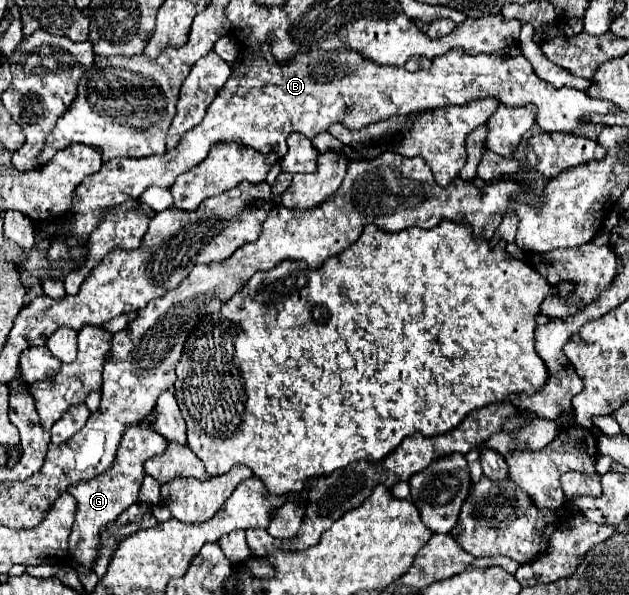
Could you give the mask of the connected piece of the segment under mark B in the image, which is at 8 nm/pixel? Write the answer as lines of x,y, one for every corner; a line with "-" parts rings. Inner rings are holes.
268,41
256,51
248,47
236,57
234,63
230,63
232,75
228,77
228,83
224,83
224,87
216,93
216,99
210,103
202,123
188,131
174,151
144,159
124,157
102,163
102,169
94,175
88,175
88,179
84,179
84,183
80,183
76,189
76,195
72,197
72,211
34,227
38,235
44,235
50,243
54,243
60,237
60,225
68,225
68,231
62,235
70,249
68,263
64,263
64,259
50,261
48,251
38,251
34,243
30,251
24,251
22,267
26,267
36,279
64,279
66,273
76,271
88,257
84,247
90,239
90,233
110,209
122,205
128,199
140,199
140,195
152,185
170,189
176,177
202,163
208,155
208,149
218,141
242,141
260,153
276,153
282,157
286,153
286,137
290,133
302,133
312,139
314,135
324,133
330,123
342,123
348,129
362,129
394,115
410,115
446,105
464,105
472,99
484,97
496,97
500,103
510,107
522,107
526,103
536,105
536,123
548,133
570,133
574,127
584,125
582,117
592,113
608,113
608,101
592,99
584,91
572,87
552,87
534,73
524,55
514,53
520,53
516,45
500,49
492,55
466,55
456,47
454,51
436,57
430,69
410,73
404,67
380,67
356,51
310,51
298,53
286,63
278,63
270,53

